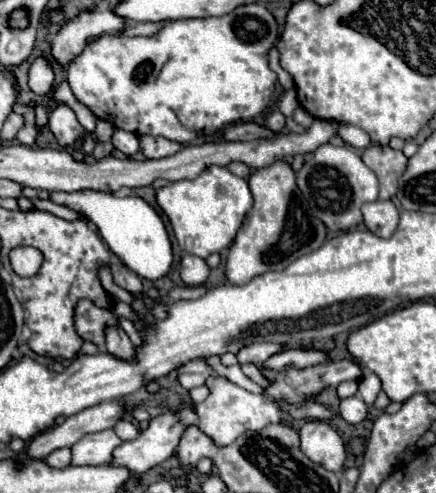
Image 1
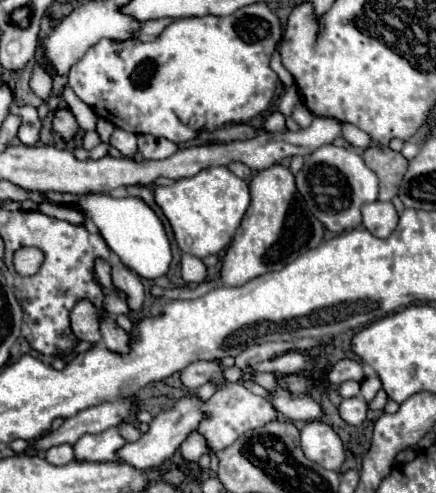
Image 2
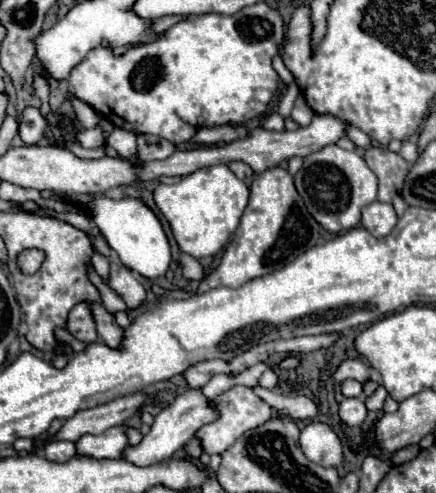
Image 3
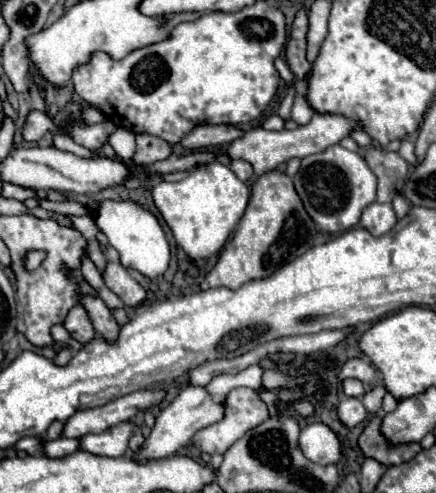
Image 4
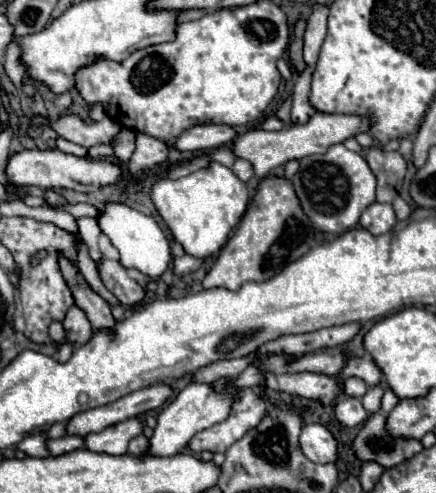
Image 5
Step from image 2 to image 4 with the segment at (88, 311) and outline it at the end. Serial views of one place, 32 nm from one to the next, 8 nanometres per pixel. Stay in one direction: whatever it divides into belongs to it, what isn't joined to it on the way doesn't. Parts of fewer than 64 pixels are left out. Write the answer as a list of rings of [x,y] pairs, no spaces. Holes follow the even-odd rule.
[[[76,304],[68,312],[68,316],[64,320],[64,328],[70,332],[72,338],[76,338],[82,344],[88,344],[90,340],[96,338],[96,332],[94,332],[94,326],[90,322],[90,316],[88,316],[88,312],[86,312],[86,308],[82,304]]]

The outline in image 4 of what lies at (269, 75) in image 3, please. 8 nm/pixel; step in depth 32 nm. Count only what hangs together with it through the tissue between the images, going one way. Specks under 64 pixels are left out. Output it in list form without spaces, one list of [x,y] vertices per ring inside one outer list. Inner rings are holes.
[[[256,2],[234,14],[210,12],[194,22],[182,22],[170,38],[148,48],[132,50],[126,58],[114,60],[106,52],[90,54],[88,62],[80,64],[72,74],[74,92],[96,106],[110,122],[134,134],[146,132],[160,136],[170,144],[182,142],[200,124],[246,124],[258,118],[278,90],[280,76],[274,68],[274,58],[280,56],[286,42],[284,14],[268,2]]]

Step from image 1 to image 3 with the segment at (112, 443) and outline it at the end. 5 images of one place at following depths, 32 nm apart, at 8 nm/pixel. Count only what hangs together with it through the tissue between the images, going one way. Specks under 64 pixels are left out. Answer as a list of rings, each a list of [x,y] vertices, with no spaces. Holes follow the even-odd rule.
[[[124,426],[108,428],[108,432],[102,432],[98,436],[82,436],[76,442],[76,454],[88,456],[94,460],[114,460],[122,456],[122,450],[128,446],[128,438],[124,436]]]

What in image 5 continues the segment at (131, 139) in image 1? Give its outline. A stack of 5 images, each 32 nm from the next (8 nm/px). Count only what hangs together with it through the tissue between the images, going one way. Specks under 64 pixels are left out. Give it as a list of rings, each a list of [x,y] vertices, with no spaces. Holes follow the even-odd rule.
[[[122,128],[114,138],[112,138],[112,148],[114,148],[114,156],[118,158],[120,164],[126,164],[130,160],[130,156],[134,154],[134,134],[126,128]]]

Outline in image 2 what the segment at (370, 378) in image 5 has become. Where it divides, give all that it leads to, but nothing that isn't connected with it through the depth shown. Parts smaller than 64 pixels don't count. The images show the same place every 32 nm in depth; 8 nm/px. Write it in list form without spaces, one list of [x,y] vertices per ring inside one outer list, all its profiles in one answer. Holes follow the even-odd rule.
[[[340,360],[334,366],[330,366],[330,370],[326,372],[326,380],[328,380],[328,384],[338,386],[346,380],[362,382],[364,374],[366,374],[366,370],[362,368],[362,364],[358,360]]]

